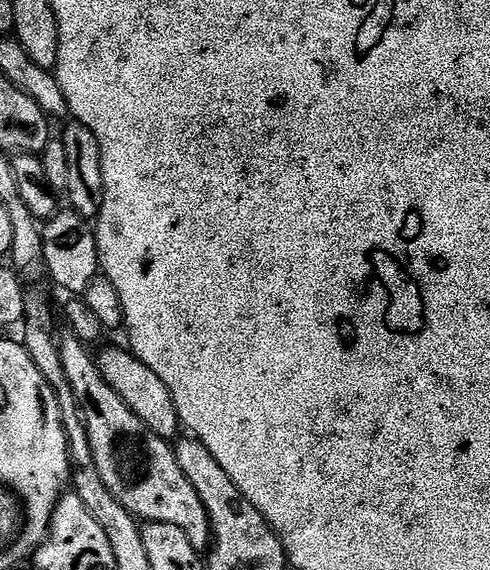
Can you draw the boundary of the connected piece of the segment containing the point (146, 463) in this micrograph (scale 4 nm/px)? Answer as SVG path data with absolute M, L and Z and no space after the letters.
M71 334L65 336L60 340L62 370L66 370L70 390L74 390L74 398L84 416L90 450L94 452L94 466L98 466L106 490L110 490L110 494L114 494L137 521L178 526L178 530L190 538L190 546L194 546L196 552L207 553L212 527L206 506L202 506L202 498L198 498L198 490L190 486L186 474L182 474L175 447L151 432L142 418L138 418L138 414L134 414L134 410L130 410L130 406L126 406L126 402L122 402L116 391L100 377L100 365L97 357L88 353L91 352L89 345Z

